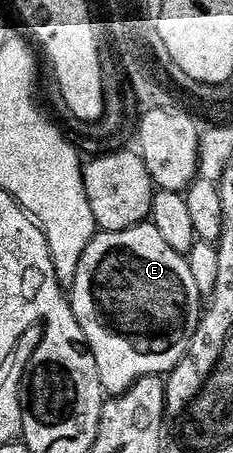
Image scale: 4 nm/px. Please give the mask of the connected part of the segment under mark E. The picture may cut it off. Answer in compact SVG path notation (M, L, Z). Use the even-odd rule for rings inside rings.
M144 222L129 226L125 230L96 231L85 246L85 250L78 253L76 260L79 261L75 264L75 277L71 280L71 292L69 288L71 313L75 315L77 326L81 326L83 331L83 344L93 354L93 358L97 362L97 374L101 378L101 386L104 390L122 390L128 388L137 378L163 376L170 372L173 366L177 366L179 359L187 352L187 347L197 330L201 315L201 293L197 290L197 282L193 282L193 274L189 270L186 255L173 250L173 246L169 246L169 242L165 242L165 238L161 238L161 233L157 231L155 224Z

